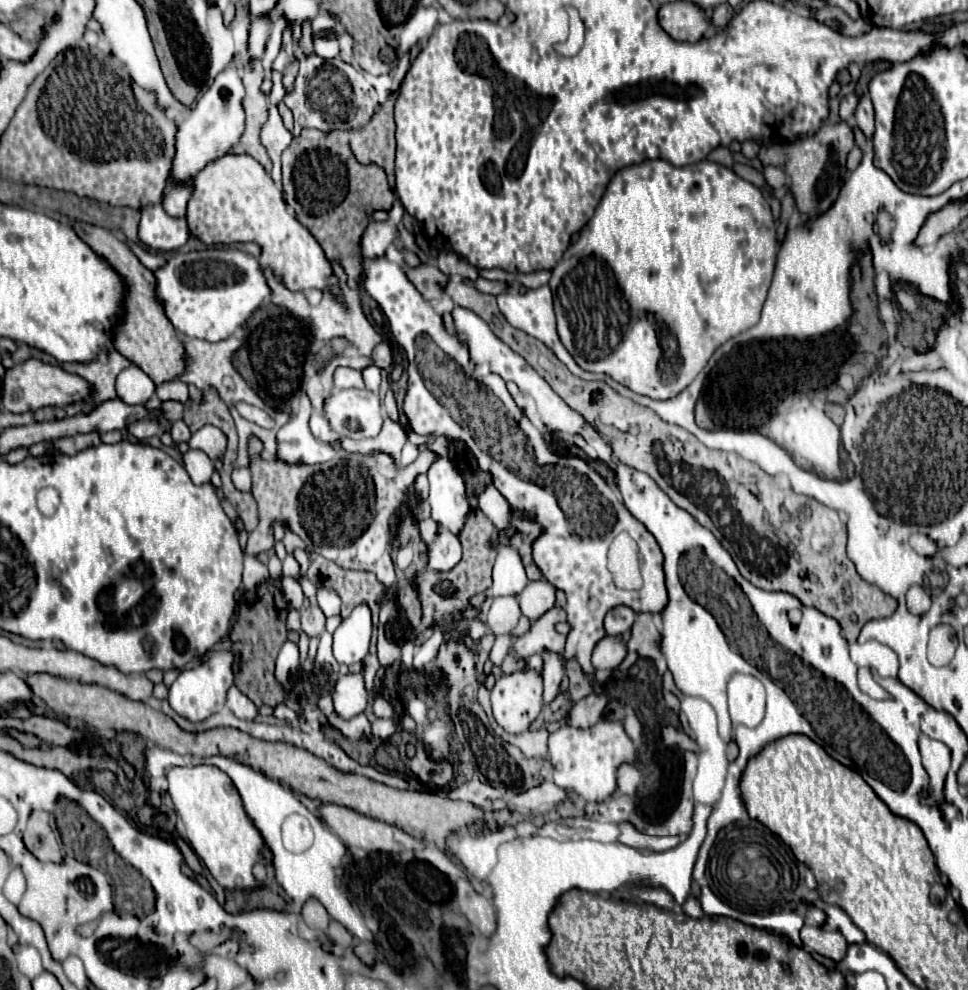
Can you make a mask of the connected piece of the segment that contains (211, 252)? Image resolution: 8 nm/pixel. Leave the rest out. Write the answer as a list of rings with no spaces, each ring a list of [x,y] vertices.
[[[205,249],[205,251],[175,253],[175,255],[169,255],[165,265],[153,271],[153,275],[155,275],[155,295],[159,303],[163,303],[163,311],[167,319],[177,329],[177,333],[193,339],[221,341],[231,335],[239,335],[243,345],[245,319],[271,295],[271,289],[263,279],[263,271],[259,269],[257,259],[237,249]]]

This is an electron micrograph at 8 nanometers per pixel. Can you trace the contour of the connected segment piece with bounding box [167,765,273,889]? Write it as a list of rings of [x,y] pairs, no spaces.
[[[213,765],[173,767],[167,773],[169,795],[177,813],[176,834],[188,841],[193,851],[203,859],[209,873],[221,887],[227,889],[253,889],[259,887],[251,869],[259,857],[267,863],[267,883],[273,883],[271,855],[263,851],[261,833],[251,825],[241,797],[227,773]]]

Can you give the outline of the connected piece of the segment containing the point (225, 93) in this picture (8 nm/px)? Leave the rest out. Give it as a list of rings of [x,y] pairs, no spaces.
[[[227,67],[215,77],[215,83],[209,87],[209,91],[197,101],[195,109],[191,111],[189,119],[179,125],[177,131],[177,155],[173,161],[173,171],[171,171],[171,185],[167,187],[163,207],[169,215],[173,217],[183,217],[185,207],[189,201],[189,189],[185,187],[175,187],[177,181],[187,181],[191,179],[207,161],[231,151],[231,147],[239,141],[243,129],[245,129],[245,113],[243,113],[243,83],[233,67]]]

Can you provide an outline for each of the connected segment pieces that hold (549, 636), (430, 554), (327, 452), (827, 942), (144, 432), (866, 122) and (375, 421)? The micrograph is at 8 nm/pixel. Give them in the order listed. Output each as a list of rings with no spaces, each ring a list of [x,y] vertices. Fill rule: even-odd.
[[[553,607],[551,611],[547,611],[537,623],[539,625],[535,625],[535,629],[533,629],[533,625],[531,625],[531,629],[523,635],[523,637],[519,637],[519,639],[515,639],[513,641],[513,653],[515,653],[515,657],[521,661],[527,661],[531,655],[535,655],[535,653],[541,653],[543,649],[551,649],[551,651],[559,651],[559,649],[563,649],[563,641],[565,641],[565,635],[559,635],[559,633],[555,633],[555,629],[553,629],[553,619],[557,619],[557,621],[563,621],[565,619],[565,613],[563,613],[563,609],[559,609],[559,607]]]
[[[433,519],[425,521],[427,525],[421,527],[421,539],[427,545],[427,561],[429,569],[447,571],[453,569],[461,561],[461,543],[459,537],[451,531],[439,531]]]
[[[295,415],[291,423],[281,427],[277,433],[277,445],[279,445],[277,457],[287,463],[313,465],[339,457],[339,451],[335,451],[331,445],[319,443],[311,435],[307,427],[307,415]]]
[[[809,927],[801,929],[801,941],[809,951],[817,951],[833,961],[841,961],[847,953],[847,939],[841,931],[829,931],[825,927]]]
[[[151,417],[151,419],[139,419],[139,421],[131,423],[127,431],[129,431],[133,437],[137,437],[137,439],[149,439],[149,437],[157,435],[159,429],[161,429],[161,427],[159,427],[159,421]]]
[[[859,97],[859,105],[855,109],[855,121],[859,129],[865,133],[867,139],[873,135],[873,109],[871,109],[871,99],[869,97]]]
[[[335,389],[325,399],[323,415],[339,435],[351,439],[375,437],[383,417],[379,397],[367,389]]]

